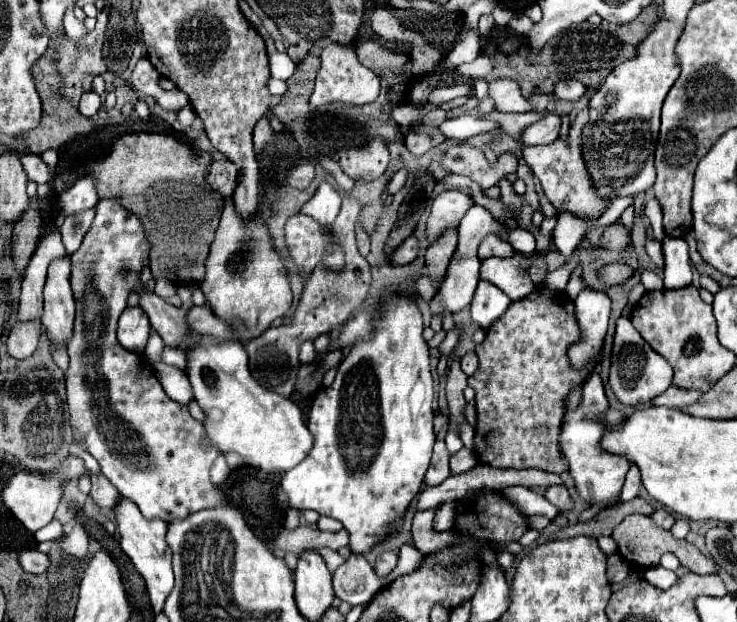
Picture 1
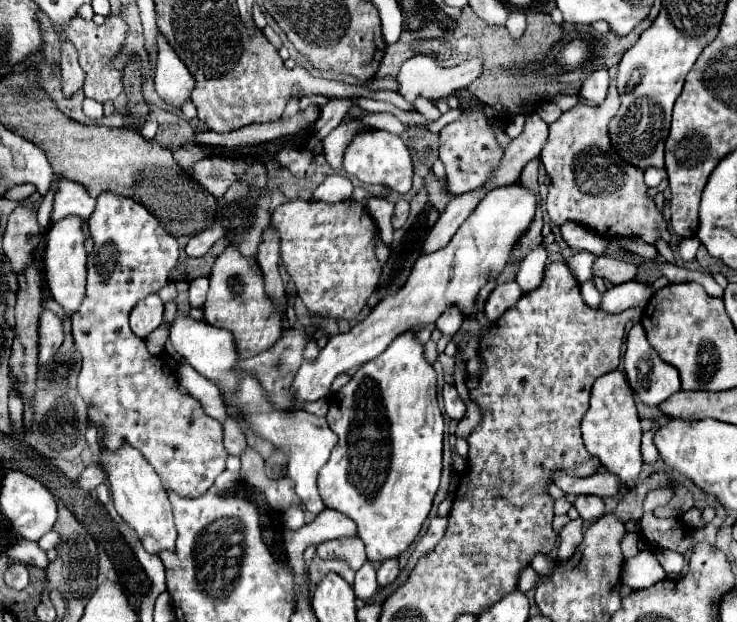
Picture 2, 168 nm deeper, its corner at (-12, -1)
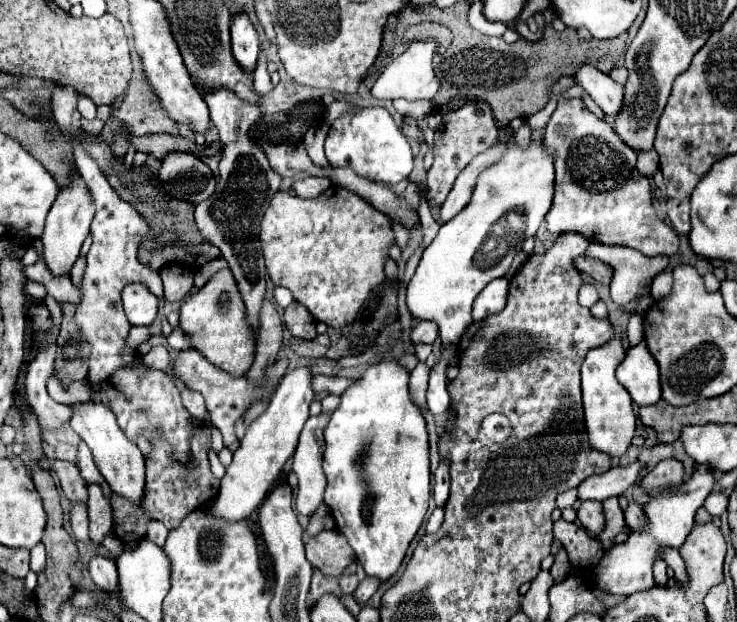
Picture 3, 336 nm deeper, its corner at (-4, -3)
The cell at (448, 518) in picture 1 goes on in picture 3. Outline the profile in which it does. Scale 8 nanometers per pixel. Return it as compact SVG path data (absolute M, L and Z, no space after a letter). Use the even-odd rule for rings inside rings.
M436 507L436 509L432 511L428 523L426 523L426 533L436 533L436 531L440 529L443 521L444 509L442 507Z

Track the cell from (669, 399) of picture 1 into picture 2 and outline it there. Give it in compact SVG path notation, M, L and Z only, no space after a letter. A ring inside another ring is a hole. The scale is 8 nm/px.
M654 419L654 421L652 421L652 429L642 435L642 457L644 457L644 463L646 463L646 465L654 465L654 463L658 461L658 449L656 449L656 445L654 445L654 441L652 441L658 425L660 425L660 423Z

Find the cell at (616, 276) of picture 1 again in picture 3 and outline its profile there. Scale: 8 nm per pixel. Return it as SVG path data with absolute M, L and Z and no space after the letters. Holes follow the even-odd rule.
M582 255L582 257L576 257L576 259L574 259L574 267L576 267L580 273L590 275L590 277L596 279L598 283L610 285L612 269L610 269L606 263L598 261L598 259L588 259L586 255Z

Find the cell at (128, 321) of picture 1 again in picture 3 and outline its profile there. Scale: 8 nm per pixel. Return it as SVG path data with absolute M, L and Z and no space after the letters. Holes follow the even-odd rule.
M128 285L122 291L122 307L130 325L150 325L158 313L158 297L142 285Z

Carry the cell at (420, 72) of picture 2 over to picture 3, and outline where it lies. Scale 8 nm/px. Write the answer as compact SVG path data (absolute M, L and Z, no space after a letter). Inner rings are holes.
M412 43L406 53L396 57L392 63L384 67L380 77L372 85L372 95L376 99L408 99L408 101L418 101L418 99L432 99L440 83L432 71L432 51L436 49L434 43Z

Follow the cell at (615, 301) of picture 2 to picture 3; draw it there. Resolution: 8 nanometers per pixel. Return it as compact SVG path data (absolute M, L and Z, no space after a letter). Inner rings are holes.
M590 243L586 255L596 257L612 267L612 271L614 271L612 285L610 285L612 301L618 305L628 305L630 301L638 301L636 303L638 315L644 315L644 311L648 311L650 305L654 303L654 297L650 295L650 283L656 275L660 275L668 267L668 261L670 261L666 255L656 255L656 257L648 259L648 255L640 255L640 251L632 251L630 247L604 247L600 243Z

